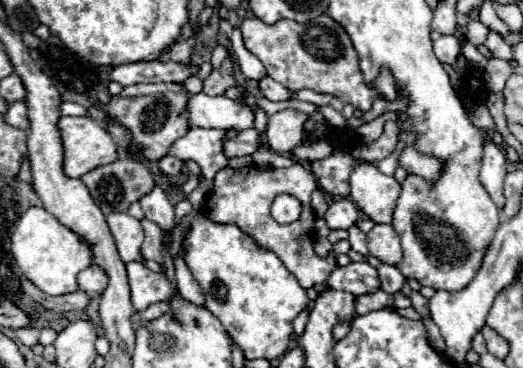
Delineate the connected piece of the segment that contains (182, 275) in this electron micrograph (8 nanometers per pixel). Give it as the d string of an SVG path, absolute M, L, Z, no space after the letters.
M180 251L180 255L178 255L178 259L174 259L174 265L176 265L176 277L178 277L178 291L180 291L180 295L182 295L186 301L190 301L190 303L194 303L194 305L198 305L198 307L204 307L202 287L194 281L188 265L184 263L182 251Z

